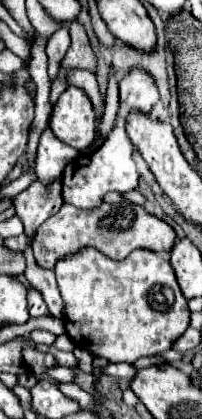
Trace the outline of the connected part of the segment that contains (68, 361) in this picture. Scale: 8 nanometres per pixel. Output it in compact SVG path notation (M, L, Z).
M36 346L36 348L40 348L40 350L48 350L48 352L52 352L52 355L56 358L57 363L66 367L74 367L78 365L78 361L74 356L73 352L64 352L60 351L54 346Z

